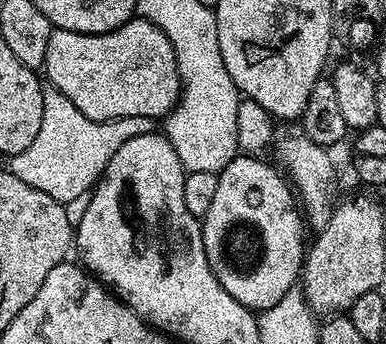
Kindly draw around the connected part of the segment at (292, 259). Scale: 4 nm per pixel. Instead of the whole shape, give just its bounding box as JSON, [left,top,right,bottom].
[200,155,304,311]

